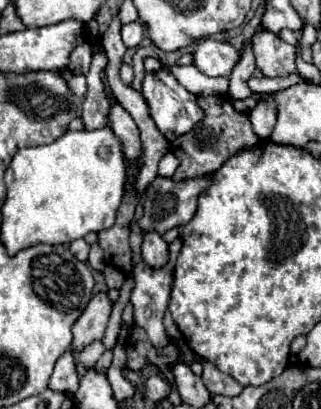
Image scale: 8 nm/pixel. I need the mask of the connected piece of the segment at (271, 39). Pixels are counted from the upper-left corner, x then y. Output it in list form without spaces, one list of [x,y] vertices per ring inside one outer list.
[[[258,29],[250,37],[250,45],[256,57],[256,67],[264,73],[264,77],[286,77],[296,71],[296,47],[284,43],[276,33]]]

